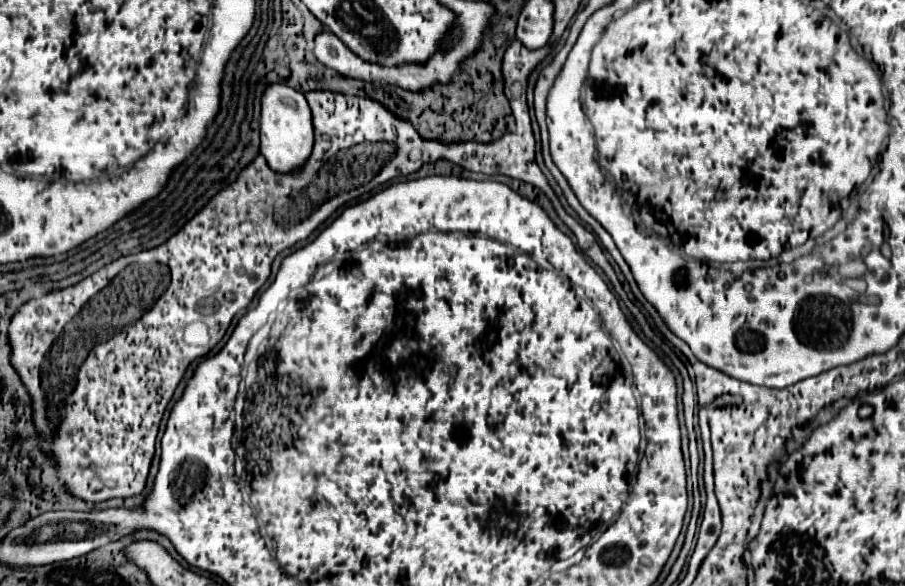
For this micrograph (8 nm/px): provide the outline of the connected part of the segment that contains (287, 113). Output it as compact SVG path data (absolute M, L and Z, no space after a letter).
M271 83L265 87L261 97L261 155L267 159L269 167L275 171L291 171L307 159L311 153L311 111L303 93L281 85Z

